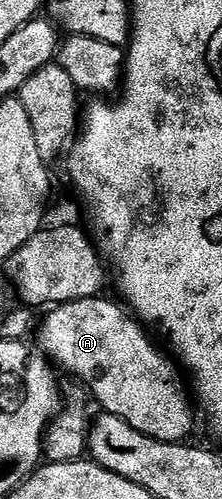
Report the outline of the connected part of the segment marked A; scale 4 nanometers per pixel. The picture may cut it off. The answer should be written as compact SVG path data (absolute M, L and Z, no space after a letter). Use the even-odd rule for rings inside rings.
M103 297L60 302L58 306L48 309L44 313L47 315L44 318L42 315L37 326L38 349L46 354L60 371L63 369L65 373L75 377L72 379L82 383L89 391L90 397L94 401L95 398L99 401L98 409L102 413L112 414L125 420L125 424L137 428L137 432L155 438L159 442L179 444L190 439L187 437L195 430L197 410L193 405L188 383L187 386L183 383L184 375L180 367L166 353L163 355L155 347L154 340L147 335L150 333L144 329L130 309L124 308L118 301L117 303L110 302L109 299Z

